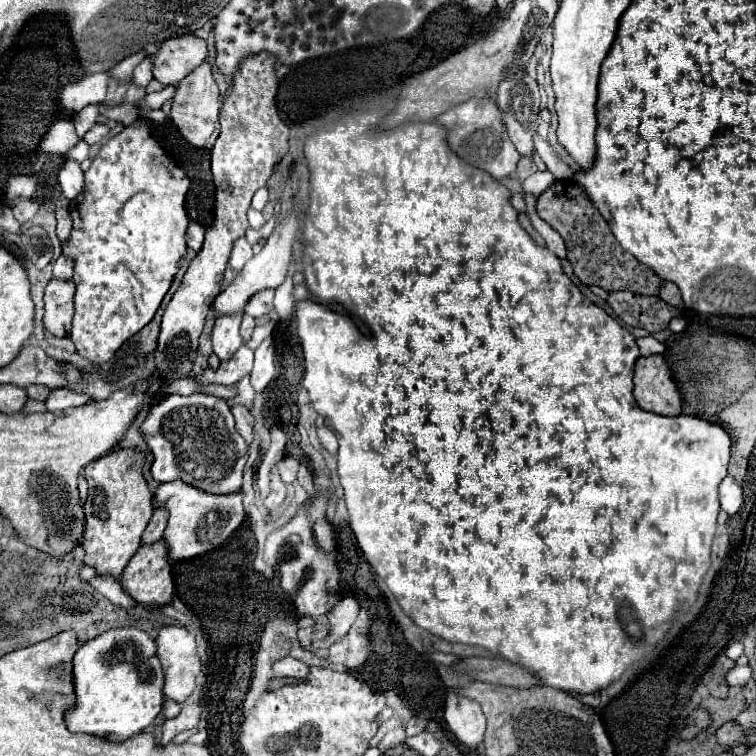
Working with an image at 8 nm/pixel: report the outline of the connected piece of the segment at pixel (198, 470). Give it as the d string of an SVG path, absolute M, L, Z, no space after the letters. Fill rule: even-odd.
M171 394L151 406L151 412L141 426L141 434L155 454L151 474L157 482L183 480L211 494L231 494L241 490L247 444L235 432L231 410L223 398L205 394Z

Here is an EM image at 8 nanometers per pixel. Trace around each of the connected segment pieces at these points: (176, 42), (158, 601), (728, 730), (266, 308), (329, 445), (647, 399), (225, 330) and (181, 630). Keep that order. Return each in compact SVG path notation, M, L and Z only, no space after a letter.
M187 34L187 36L179 36L179 38L169 38L161 44L161 48L153 54L147 54L153 58L153 78L161 84L179 84L183 80L183 76L187 76L187 72L191 72L193 68L197 68L203 58L207 56L207 42L195 34Z
M165 540L141 544L121 574L123 588L145 606L163 606L173 598L173 574Z
M727 722L717 730L715 736L721 746L731 746L735 742L743 742L743 728L737 722Z
M263 290L249 300L249 304L245 308L245 314L253 316L253 318L259 318L259 316L269 314L271 308L273 308L273 290Z
M319 426L319 428L317 428L317 438L319 438L321 446L323 446L329 454L335 454L335 452L337 452L337 438L335 438L335 434L333 434L327 426Z
M661 354L641 356L635 364L635 400L641 410L659 416L681 414L681 392Z
M243 314L239 316L221 316L213 324L213 352L219 360L229 360L237 348L243 344L239 336L239 324Z
M165 626L157 636L157 656L165 670L165 698L183 704L202 673L195 634L185 626Z

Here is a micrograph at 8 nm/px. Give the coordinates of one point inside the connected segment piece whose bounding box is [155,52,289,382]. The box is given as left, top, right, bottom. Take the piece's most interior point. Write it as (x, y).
(253, 138)

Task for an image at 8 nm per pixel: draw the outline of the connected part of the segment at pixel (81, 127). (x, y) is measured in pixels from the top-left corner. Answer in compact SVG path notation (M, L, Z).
M95 104L83 108L81 112L77 112L75 114L75 130L77 130L77 136L83 138L85 132L97 122L97 118L99 118L99 106L95 106Z

